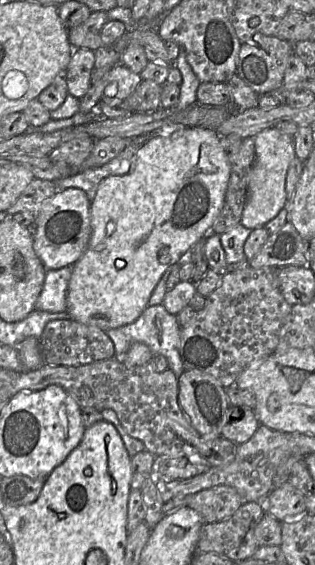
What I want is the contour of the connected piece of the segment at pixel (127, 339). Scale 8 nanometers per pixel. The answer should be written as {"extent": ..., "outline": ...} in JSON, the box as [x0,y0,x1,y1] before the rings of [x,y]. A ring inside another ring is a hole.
{"extent":[105,267,185,378],"outline":[[[172,267],[167,269],[162,275],[149,299],[149,305],[133,323],[109,329],[105,333],[113,342],[115,357],[119,361],[123,362],[123,355],[133,343],[141,342],[147,345],[154,355],[163,355],[168,361],[168,368],[178,378],[185,370],[179,351],[181,327],[178,323],[177,315],[170,314],[163,305],[165,294],[168,291],[166,281],[171,270]]]}

